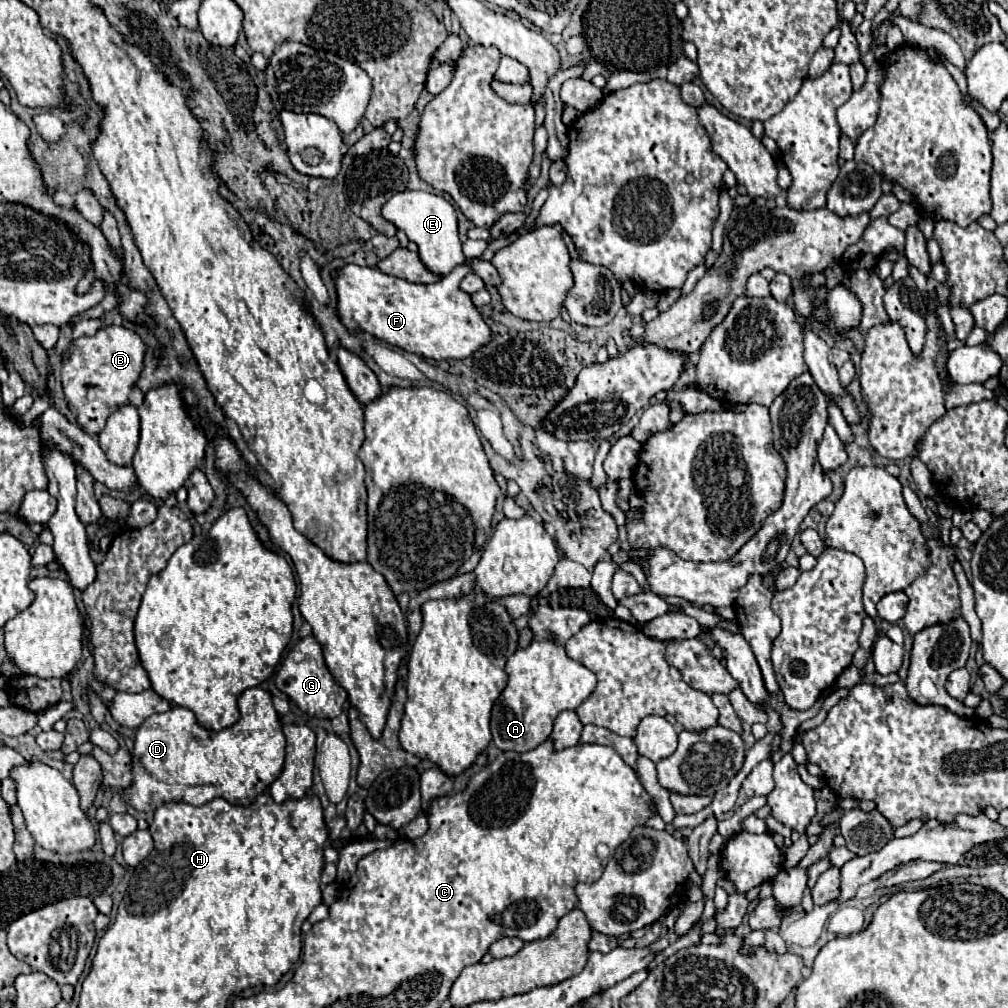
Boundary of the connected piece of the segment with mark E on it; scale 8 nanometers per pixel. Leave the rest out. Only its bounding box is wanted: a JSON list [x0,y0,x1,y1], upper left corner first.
[381,191,465,275]

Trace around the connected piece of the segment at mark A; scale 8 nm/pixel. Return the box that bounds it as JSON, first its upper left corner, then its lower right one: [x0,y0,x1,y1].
[491,637,597,751]

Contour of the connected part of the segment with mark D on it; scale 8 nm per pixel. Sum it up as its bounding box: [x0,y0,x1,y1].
[123,687,285,813]

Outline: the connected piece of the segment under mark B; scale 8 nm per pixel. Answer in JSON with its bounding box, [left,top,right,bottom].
[63,327,145,435]

